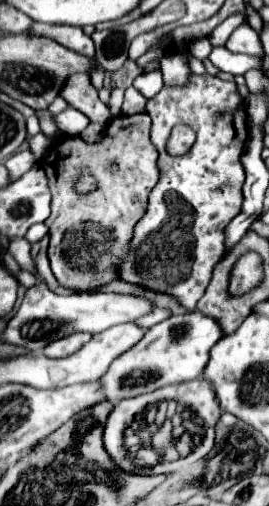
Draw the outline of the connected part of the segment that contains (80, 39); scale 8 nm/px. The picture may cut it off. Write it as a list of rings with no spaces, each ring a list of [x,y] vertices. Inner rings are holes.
[[[33,24],[33,32],[45,38],[51,38],[55,42],[59,42],[61,46],[83,54],[87,58],[95,56],[95,44],[93,40],[77,26],[59,26],[59,24]]]

